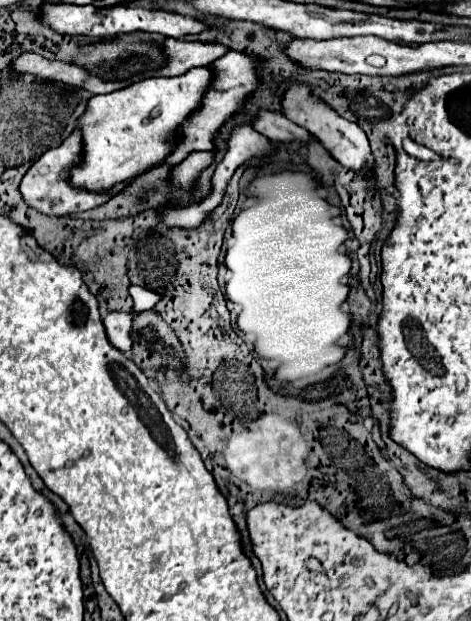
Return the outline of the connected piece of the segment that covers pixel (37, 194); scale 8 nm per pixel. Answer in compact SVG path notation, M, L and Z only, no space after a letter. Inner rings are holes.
M77 131L69 139L65 139L59 147L43 153L41 159L27 171L27 175L21 181L19 191L29 207L33 207L45 215L71 215L71 213L87 211L87 209L107 203L111 197L119 195L125 187L129 187L133 183L133 179L123 181L123 185L115 185L115 189L111 193L87 193L87 189L71 189L71 185L67 185L67 169L71 169L71 165L75 165L75 161L79 161L79 149L83 149L83 137Z

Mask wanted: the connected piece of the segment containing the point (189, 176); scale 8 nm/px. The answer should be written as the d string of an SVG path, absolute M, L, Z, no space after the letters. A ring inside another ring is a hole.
M213 151L191 153L183 163L171 167L171 183L179 187L191 187L203 169L213 163Z

